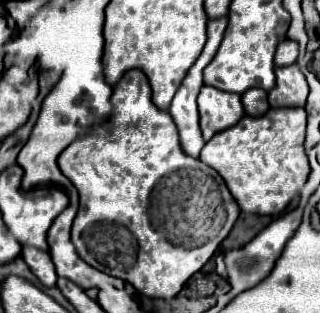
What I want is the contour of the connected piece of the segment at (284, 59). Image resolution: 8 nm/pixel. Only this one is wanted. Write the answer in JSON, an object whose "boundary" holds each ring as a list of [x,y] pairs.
{"boundary":[[[283,39],[283,41],[277,45],[277,51],[275,51],[275,65],[277,65],[277,67],[293,65],[293,63],[297,61],[297,51],[299,51],[297,41],[293,41],[293,39]]]}

